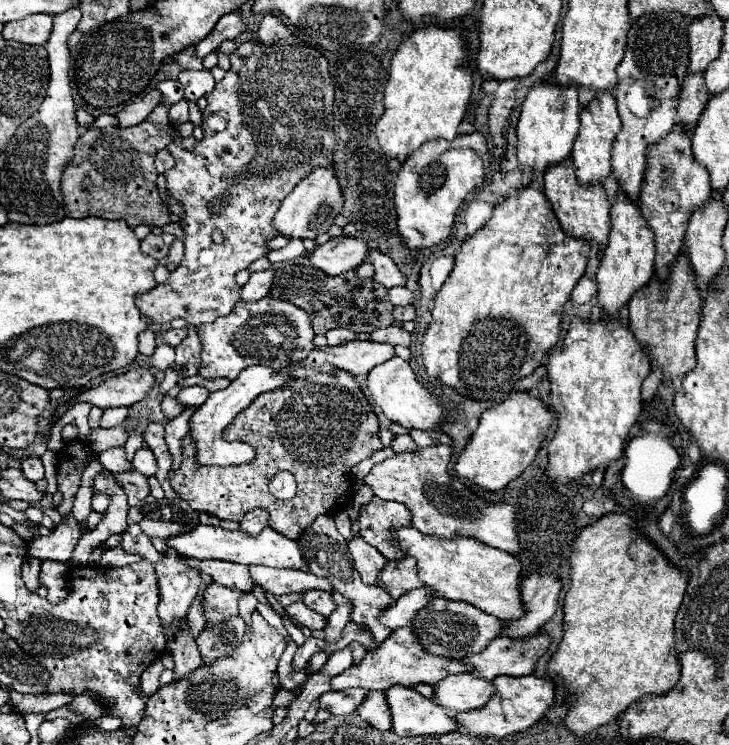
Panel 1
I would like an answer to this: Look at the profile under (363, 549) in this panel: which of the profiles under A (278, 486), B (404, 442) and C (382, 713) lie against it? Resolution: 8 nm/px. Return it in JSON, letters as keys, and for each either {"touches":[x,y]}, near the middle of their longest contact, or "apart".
{"A":"apart","B":"apart","C":"apart"}

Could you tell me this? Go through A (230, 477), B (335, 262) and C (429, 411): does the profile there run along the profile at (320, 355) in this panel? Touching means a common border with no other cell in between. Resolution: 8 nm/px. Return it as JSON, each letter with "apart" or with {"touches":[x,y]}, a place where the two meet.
{"A":{"touches":[345,370]},"B":"apart","C":{"touches":[380,364]}}

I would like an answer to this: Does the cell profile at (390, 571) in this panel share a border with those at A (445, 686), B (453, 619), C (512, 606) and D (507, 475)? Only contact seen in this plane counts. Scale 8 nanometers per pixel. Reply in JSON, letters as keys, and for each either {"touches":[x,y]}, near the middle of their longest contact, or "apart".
{"A":"apart","B":"apart","C":{"touches":[417,569]},"D":"apart"}

